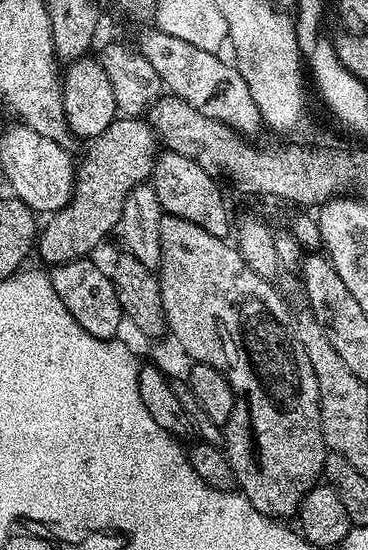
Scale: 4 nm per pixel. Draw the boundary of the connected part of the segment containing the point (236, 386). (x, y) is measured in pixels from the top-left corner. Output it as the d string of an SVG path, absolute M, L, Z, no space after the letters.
M172 213L163 214L160 225L160 261L157 268L157 276L160 285L161 303L164 307L164 319L167 321L167 329L169 330L170 336L175 336L176 343L179 344L180 347L183 348L189 356L192 357L190 360L201 365L211 365L217 371L221 371L225 375L225 379L233 391L233 395L235 396L233 411L229 415L226 425L222 426L222 431L223 440L225 442L225 452L227 458L229 459L229 463L233 467L233 475L235 476L235 484L237 486L238 492L247 497L249 499L249 503L253 503L253 507L257 507L257 511L261 511L261 515L265 515L266 517L273 517L276 519L291 519L294 518L296 514L298 514L299 505L303 501L303 496L307 494L310 489L314 489L316 485L320 484L321 478L323 477L323 464L325 463L325 459L327 458L329 452L327 444L323 441L323 432L321 431L321 407L319 406L319 392L317 391L317 375L313 375L313 363L309 363L309 355L305 355L305 347L301 342L299 342L299 335L296 326L293 324L292 314L289 312L289 309L287 314L287 309L285 306L283 306L282 295L279 294L273 286L271 286L274 284L272 284L268 278L257 275L257 271L253 271L253 267L249 267L249 263L245 263L245 259L242 257L242 255L239 254L238 248L236 248L232 242L230 245L229 242L230 240L218 237L217 235L209 235L209 231L205 231L202 229L202 227L197 227L197 223L189 223L189 219L181 219Z

